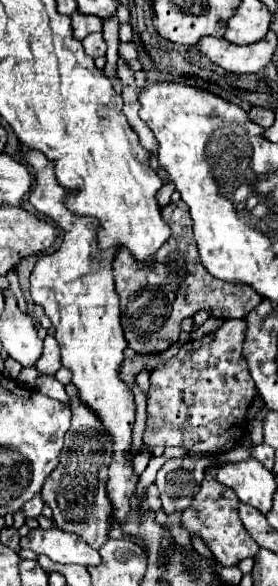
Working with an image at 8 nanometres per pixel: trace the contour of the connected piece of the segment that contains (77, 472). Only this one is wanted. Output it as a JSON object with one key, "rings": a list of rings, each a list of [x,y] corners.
{"rings":[[[69,384],[65,386],[69,396],[69,408],[73,412],[71,428],[65,434],[65,444],[61,450],[61,460],[57,468],[45,480],[41,490],[45,504],[53,510],[53,522],[65,532],[81,536],[91,548],[99,550],[109,540],[109,530],[113,522],[113,506],[107,494],[109,466],[113,462],[113,438],[105,432],[99,416],[81,400],[79,390]]]}

